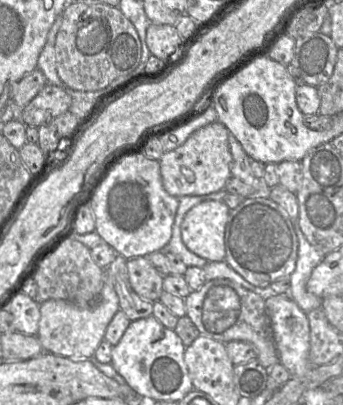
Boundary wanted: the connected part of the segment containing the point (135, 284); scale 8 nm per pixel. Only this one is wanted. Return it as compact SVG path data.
M145 256L127 259L129 282L133 290L150 302L159 300L163 292L163 278Z

